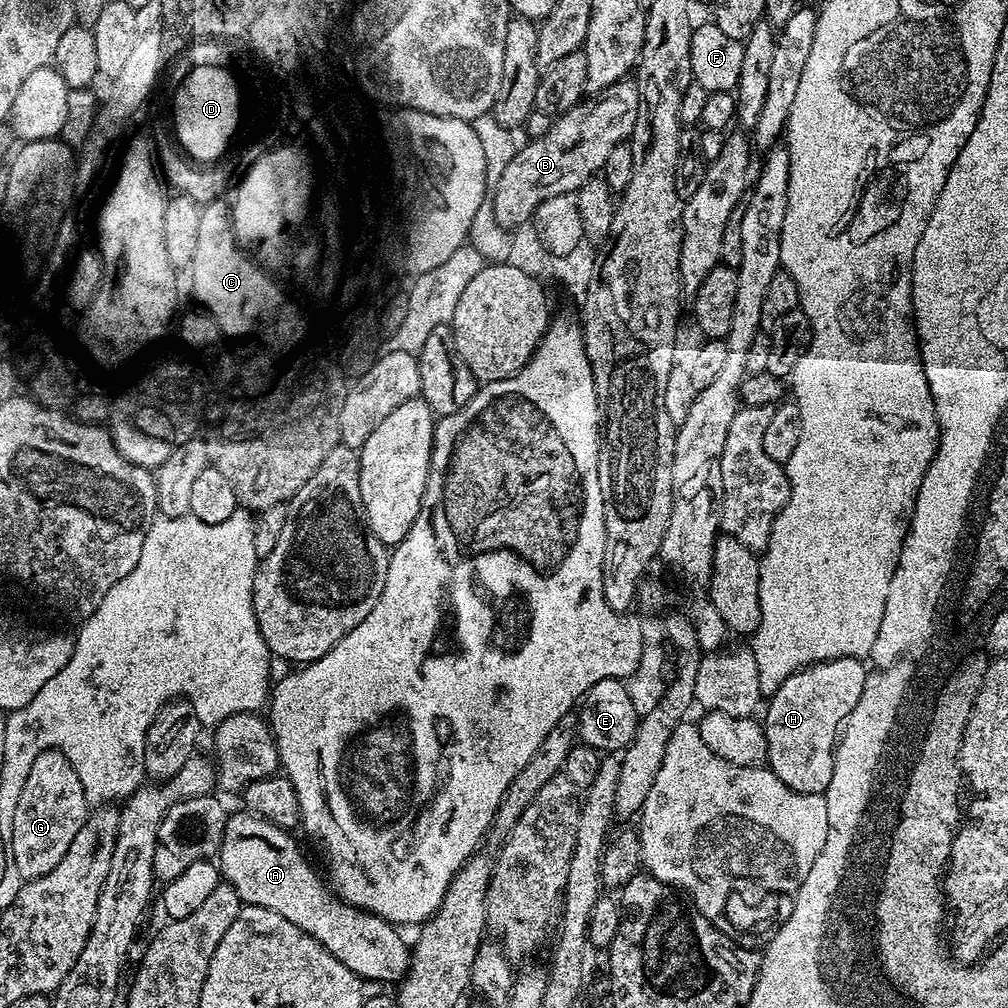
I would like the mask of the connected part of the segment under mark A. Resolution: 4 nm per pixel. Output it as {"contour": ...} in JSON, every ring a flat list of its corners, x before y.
{"contour":[[240,810,237,816,236,813,229,815,228,825,224,828,224,841,220,844,218,853,218,867,223,879,234,886,245,905,262,906,282,914,282,918,294,922,294,926,313,936,324,949,334,954,334,958,338,958,338,962,342,962,342,966,360,977,361,981,381,980,384,984,395,985,403,980,410,963,410,944,400,937,401,929,372,912,341,900,329,885,328,889,320,881,319,874,308,865,299,842,292,836,295,835,289,829,274,826,269,820,254,816,247,810]]}

